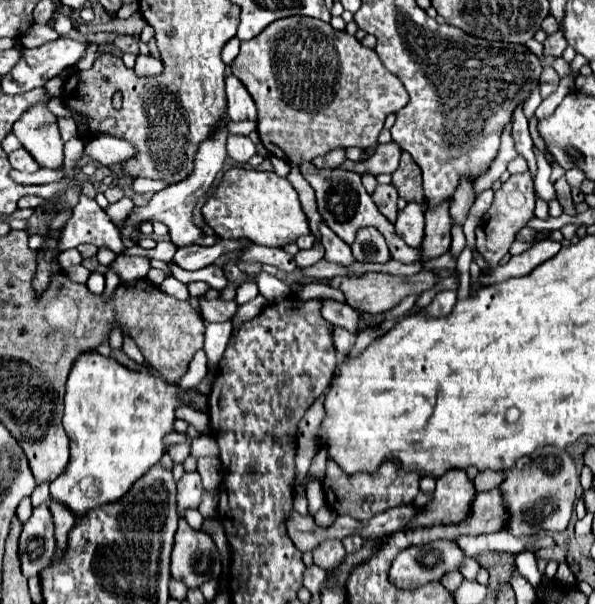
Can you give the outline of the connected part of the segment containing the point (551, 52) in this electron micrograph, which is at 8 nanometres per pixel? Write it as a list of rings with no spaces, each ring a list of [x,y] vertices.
[[[560,31],[550,34],[544,41],[544,57],[562,57],[564,49],[568,47],[564,35]]]

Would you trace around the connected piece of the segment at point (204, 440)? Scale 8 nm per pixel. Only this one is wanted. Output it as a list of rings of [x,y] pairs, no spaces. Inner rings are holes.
[[[200,435],[192,441],[192,455],[206,455],[218,459],[218,443],[214,443],[212,435]]]

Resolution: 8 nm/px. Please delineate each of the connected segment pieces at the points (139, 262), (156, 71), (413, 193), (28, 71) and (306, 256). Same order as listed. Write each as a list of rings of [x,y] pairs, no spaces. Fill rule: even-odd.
[[[118,255],[116,261],[112,263],[112,267],[118,271],[122,281],[134,281],[134,279],[142,279],[146,277],[148,269],[150,269],[150,259],[144,255]]]
[[[138,55],[134,71],[136,71],[138,77],[154,77],[154,75],[160,75],[164,71],[164,65],[162,65],[160,59]]]
[[[406,151],[402,153],[398,169],[392,173],[392,185],[406,203],[416,201],[418,205],[426,205],[422,191],[422,171]]]
[[[60,37],[58,41],[44,43],[44,45],[33,49],[24,48],[22,57],[16,63],[16,67],[8,75],[4,75],[4,79],[2,79],[2,91],[8,93],[8,95],[18,95],[18,93],[32,91],[36,87],[44,87],[44,83],[48,79],[56,77],[60,71],[64,71],[68,67],[72,69],[84,57],[86,49],[88,49],[88,43],[78,43],[78,41],[68,39],[68,37]]]
[[[314,243],[312,249],[308,249],[308,251],[300,251],[294,259],[296,259],[296,265],[298,265],[300,269],[304,269],[304,267],[314,265],[314,263],[320,261],[322,257],[324,257],[324,247],[322,247],[322,243]]]

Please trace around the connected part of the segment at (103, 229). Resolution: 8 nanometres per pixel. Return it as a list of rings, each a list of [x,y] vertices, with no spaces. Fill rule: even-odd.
[[[86,195],[79,196],[79,202],[73,208],[72,217],[66,222],[60,239],[62,251],[78,247],[82,243],[106,247],[116,255],[124,249],[116,225],[108,219],[106,211],[102,211],[98,203],[94,199],[88,199]]]

